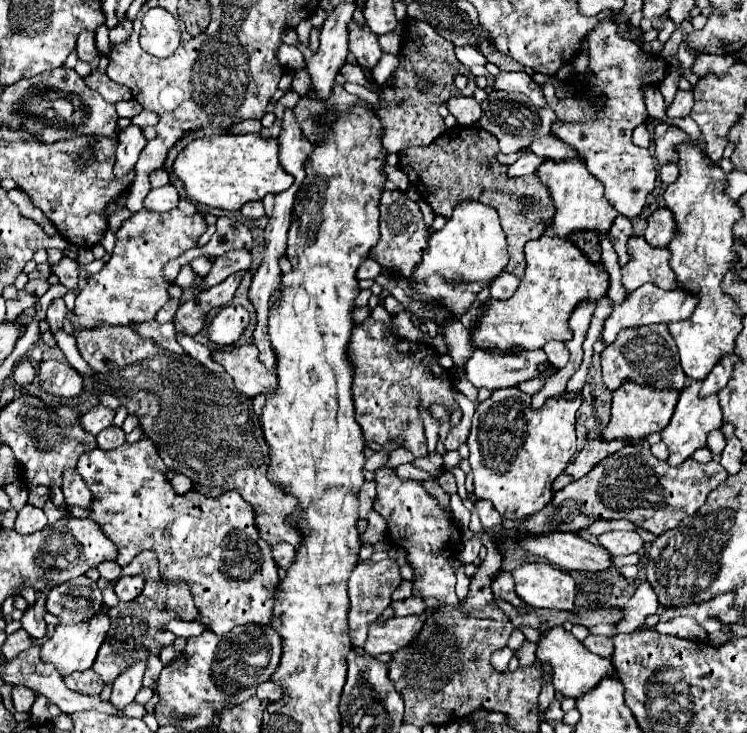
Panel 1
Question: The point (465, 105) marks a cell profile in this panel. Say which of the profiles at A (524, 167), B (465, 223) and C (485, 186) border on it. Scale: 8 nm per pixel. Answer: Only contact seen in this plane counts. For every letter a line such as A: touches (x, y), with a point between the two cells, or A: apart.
A: apart
B: apart
C: touches (465, 125)

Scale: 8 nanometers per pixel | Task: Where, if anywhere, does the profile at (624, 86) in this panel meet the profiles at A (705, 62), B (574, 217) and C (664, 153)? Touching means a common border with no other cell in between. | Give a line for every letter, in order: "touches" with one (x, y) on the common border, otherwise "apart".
A: apart
B: touches (601, 185)
C: touches (653, 157)

